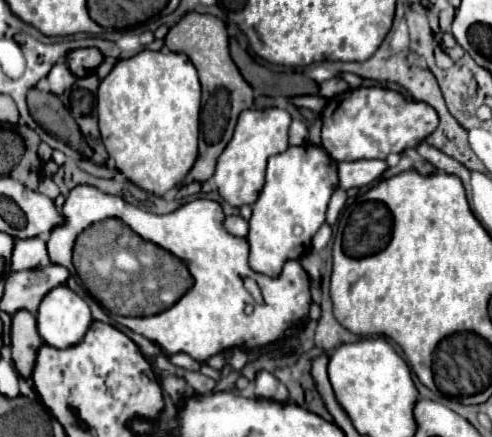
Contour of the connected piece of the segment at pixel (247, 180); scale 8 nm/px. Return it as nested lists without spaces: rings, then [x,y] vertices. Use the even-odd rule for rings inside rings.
[[[266,108],[266,110],[246,110],[238,118],[234,128],[234,136],[230,144],[224,148],[222,156],[218,158],[218,166],[214,172],[214,182],[218,186],[220,196],[232,206],[254,204],[260,196],[264,186],[264,172],[266,160],[272,154],[280,154],[288,148],[288,126],[292,118],[286,110],[280,108]]]

